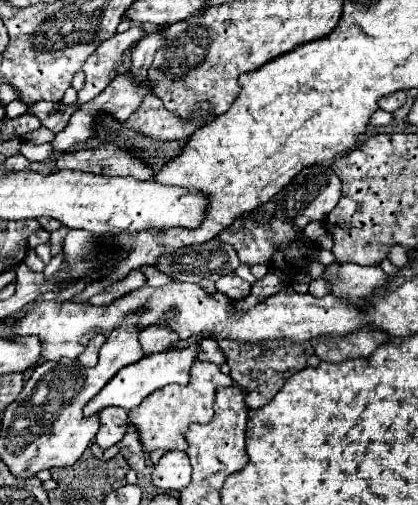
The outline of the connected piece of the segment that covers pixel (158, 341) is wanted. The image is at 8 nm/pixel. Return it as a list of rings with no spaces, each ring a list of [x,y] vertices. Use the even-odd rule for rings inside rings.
[[[167,321],[159,323],[159,325],[149,325],[141,331],[141,347],[145,351],[145,355],[151,353],[159,353],[163,349],[169,349],[175,341],[179,341],[179,335],[167,325]]]

